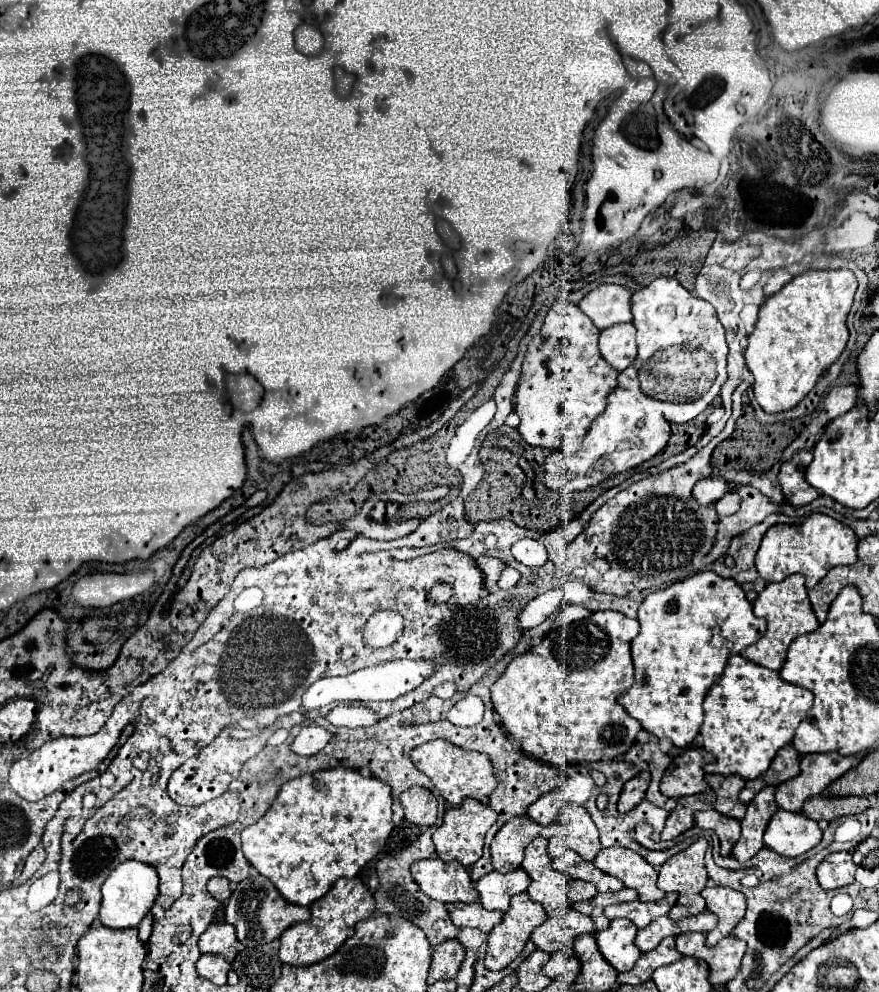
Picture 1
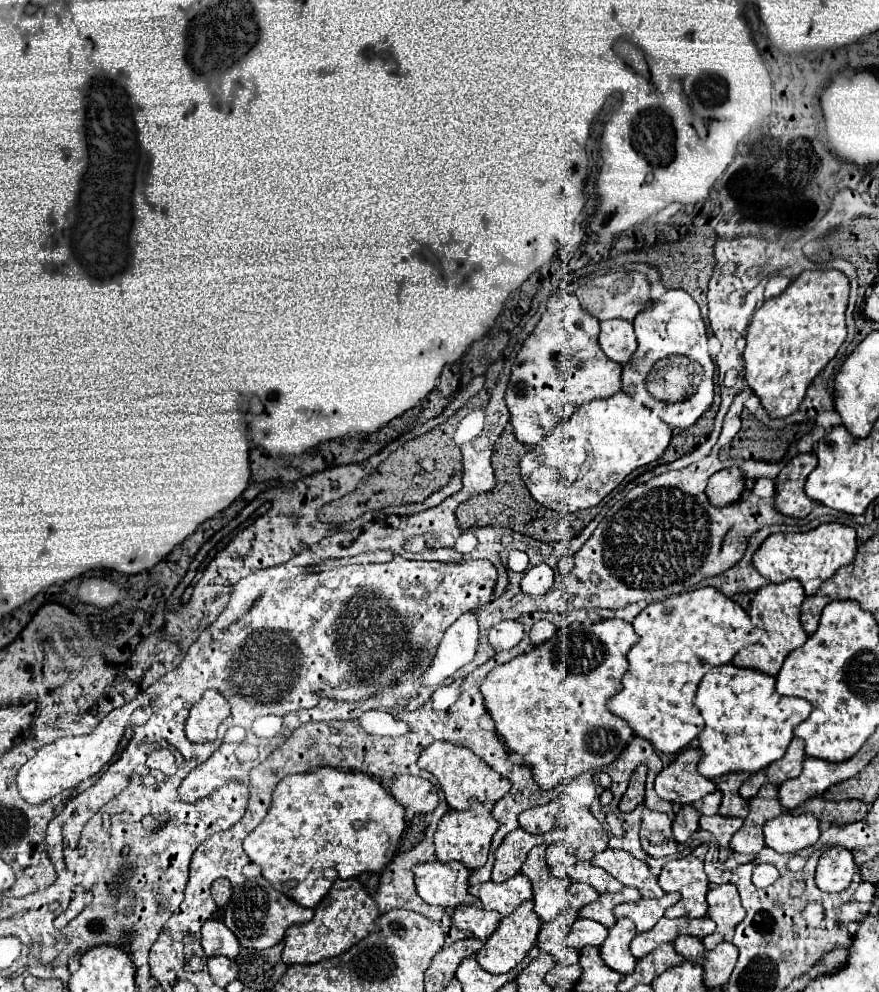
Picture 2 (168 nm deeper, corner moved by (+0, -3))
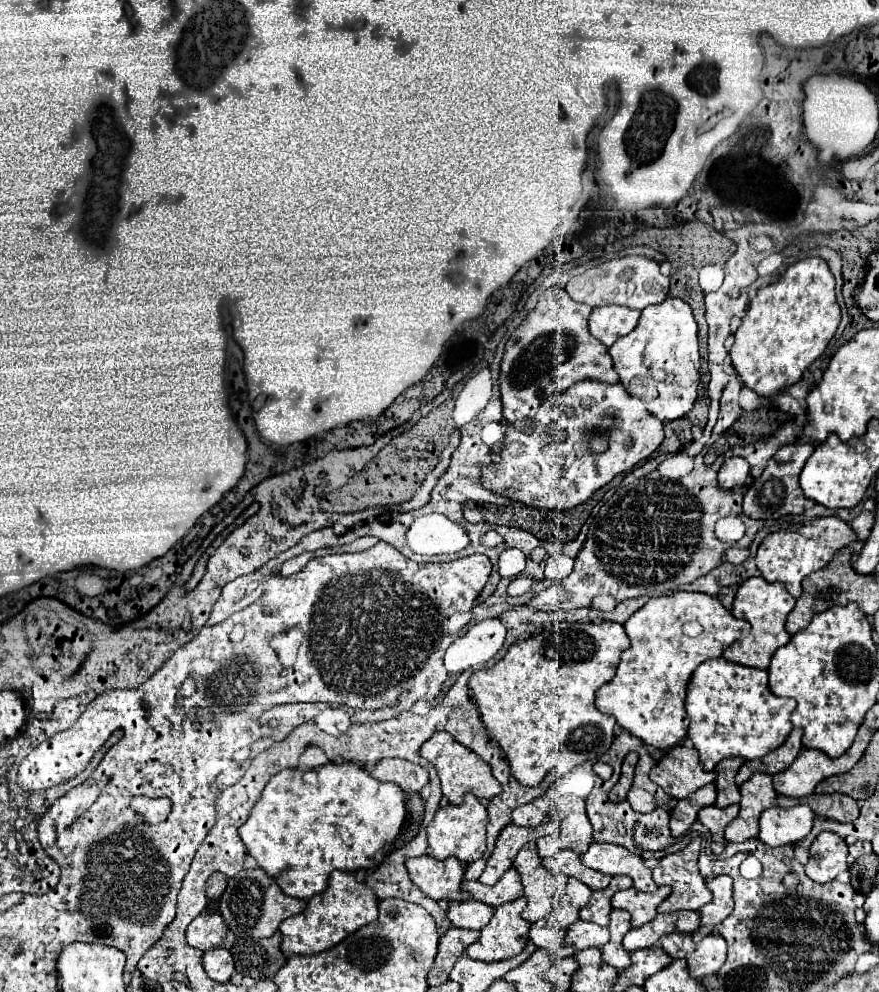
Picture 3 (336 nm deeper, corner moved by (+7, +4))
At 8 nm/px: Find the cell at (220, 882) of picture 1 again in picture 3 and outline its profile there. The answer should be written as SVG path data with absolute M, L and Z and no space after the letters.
M223 873L211 875L211 877L207 879L207 897L209 897L209 899L221 897L221 893L225 891L225 887L227 887L227 875L223 875Z

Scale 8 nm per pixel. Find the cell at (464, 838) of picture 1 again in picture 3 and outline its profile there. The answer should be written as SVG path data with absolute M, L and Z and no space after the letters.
M467 793L461 805L445 805L441 807L433 821L427 827L427 839L429 839L429 855L435 859L447 859L447 857L457 857L463 863L473 863L481 859L485 853L485 829L487 829L487 809L481 805L481 801L473 795Z

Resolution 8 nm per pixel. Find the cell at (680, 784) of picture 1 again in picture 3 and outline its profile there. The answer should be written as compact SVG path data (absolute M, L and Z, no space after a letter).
M677 745L651 769L651 781L655 781L667 795L683 799L703 785L713 783L715 773L701 769L699 755L693 747Z

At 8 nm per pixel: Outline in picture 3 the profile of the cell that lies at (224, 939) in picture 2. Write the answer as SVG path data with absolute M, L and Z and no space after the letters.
M205 913L193 919L193 923L187 927L187 943L203 951L215 949L215 947L231 949L233 933L219 913L213 913L213 915Z

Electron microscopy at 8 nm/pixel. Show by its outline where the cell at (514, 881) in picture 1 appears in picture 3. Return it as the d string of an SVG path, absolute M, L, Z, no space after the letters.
M511 867L495 885L487 887L479 881L463 881L461 883L461 889L471 893L473 899L481 901L481 903L487 903L491 907L499 907L503 903L509 903L509 901L515 901L523 895L523 889L521 889L521 879L519 879L519 873L515 871L515 867Z

